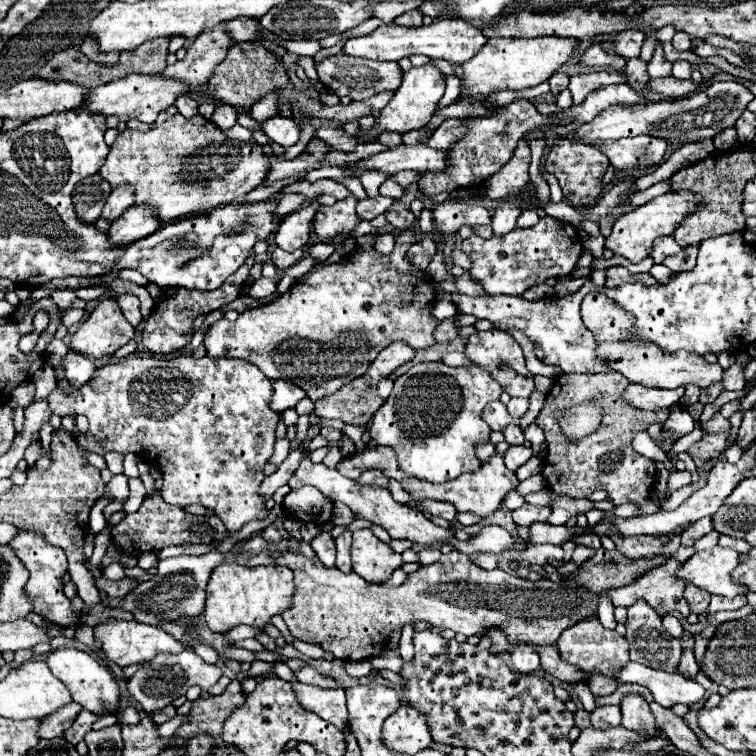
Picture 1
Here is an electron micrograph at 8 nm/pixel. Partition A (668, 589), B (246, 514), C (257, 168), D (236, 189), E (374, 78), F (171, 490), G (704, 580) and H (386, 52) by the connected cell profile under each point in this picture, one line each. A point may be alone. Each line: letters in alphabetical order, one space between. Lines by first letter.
A
B F
C D
E
G
H

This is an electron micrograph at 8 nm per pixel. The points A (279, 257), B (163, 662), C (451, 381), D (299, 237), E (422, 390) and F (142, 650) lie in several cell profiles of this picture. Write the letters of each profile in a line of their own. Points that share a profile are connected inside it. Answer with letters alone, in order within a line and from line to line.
A
B
C E
D
F

